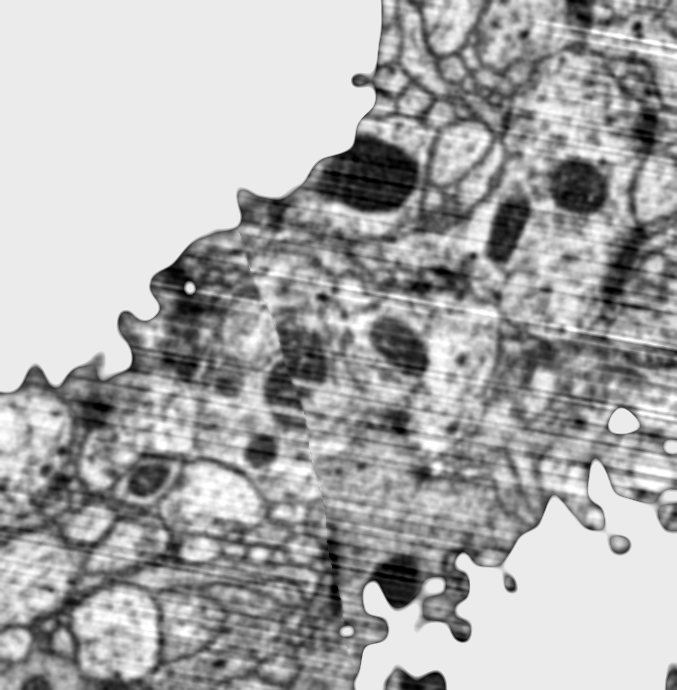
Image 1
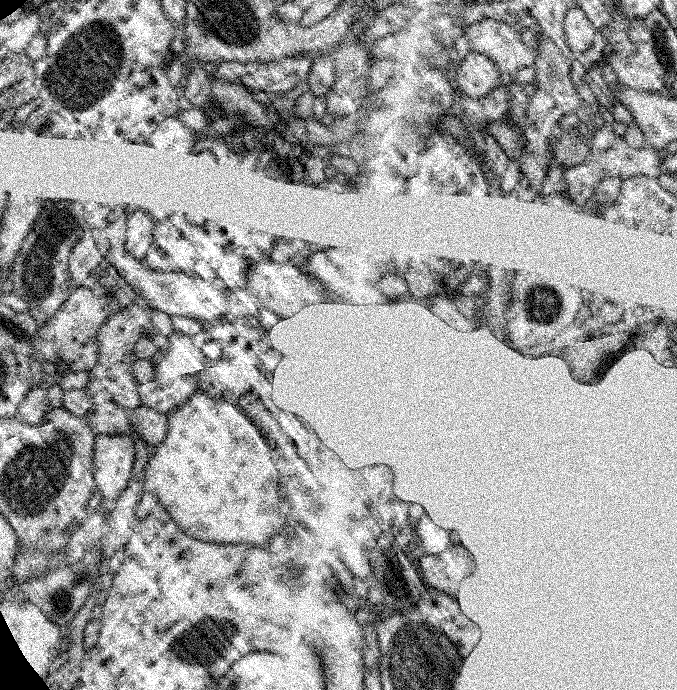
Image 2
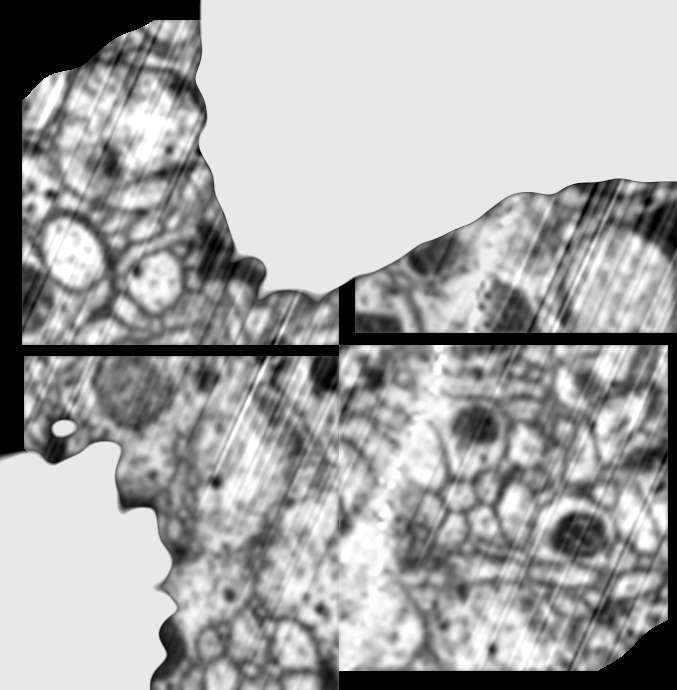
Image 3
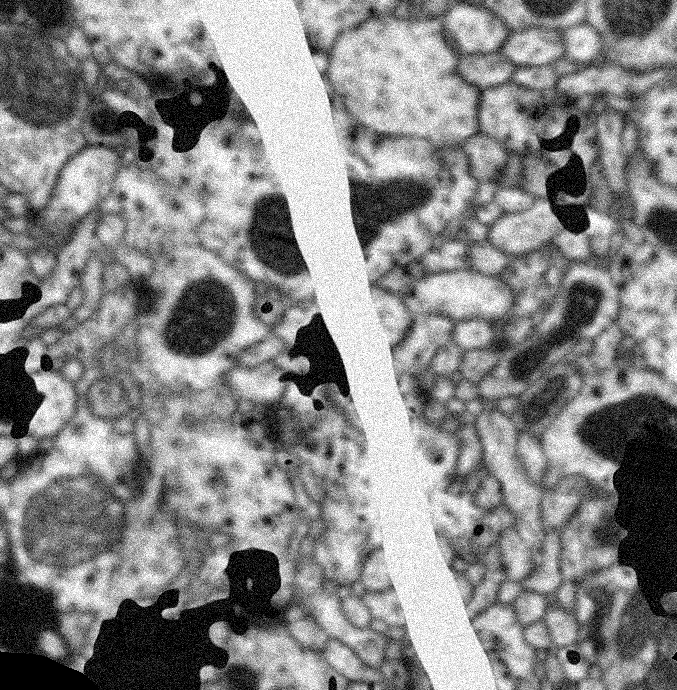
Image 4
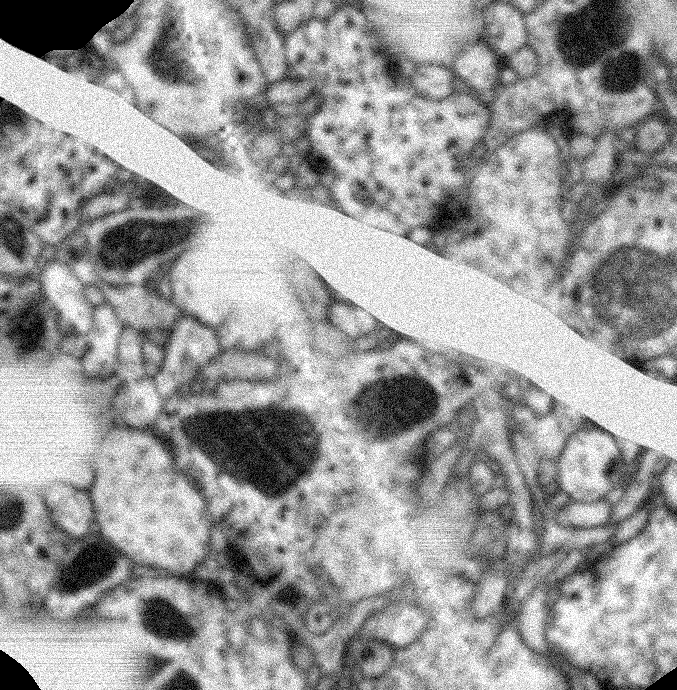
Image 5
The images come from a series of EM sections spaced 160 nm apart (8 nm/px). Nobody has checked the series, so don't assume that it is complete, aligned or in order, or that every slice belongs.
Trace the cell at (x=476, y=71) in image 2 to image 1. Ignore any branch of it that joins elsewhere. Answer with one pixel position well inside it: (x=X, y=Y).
(x=657, y=193)

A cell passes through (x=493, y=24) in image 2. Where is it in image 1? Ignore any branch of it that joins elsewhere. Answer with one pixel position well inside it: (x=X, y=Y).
(x=641, y=36)

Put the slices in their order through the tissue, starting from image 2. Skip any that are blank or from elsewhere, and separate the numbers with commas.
2, 4, 5, 3, 1

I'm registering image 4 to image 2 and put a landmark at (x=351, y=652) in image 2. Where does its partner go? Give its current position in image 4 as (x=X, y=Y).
(x=102, y=34)

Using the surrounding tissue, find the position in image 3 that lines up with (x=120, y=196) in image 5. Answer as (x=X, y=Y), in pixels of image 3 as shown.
(x=568, y=581)

